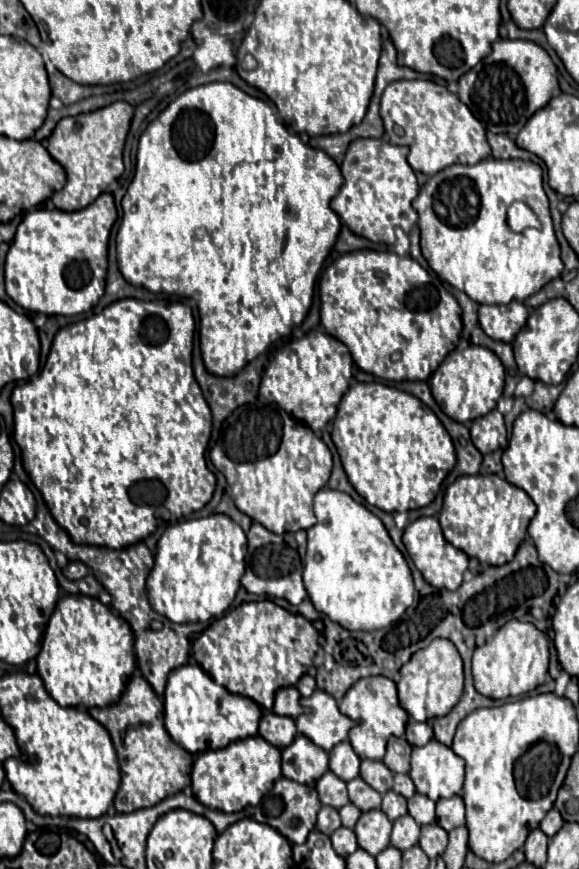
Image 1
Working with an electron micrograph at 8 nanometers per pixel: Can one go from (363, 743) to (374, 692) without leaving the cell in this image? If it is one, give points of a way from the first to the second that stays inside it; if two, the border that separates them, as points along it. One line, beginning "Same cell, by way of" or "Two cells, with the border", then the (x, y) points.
Same cell, by way of (371, 717)

